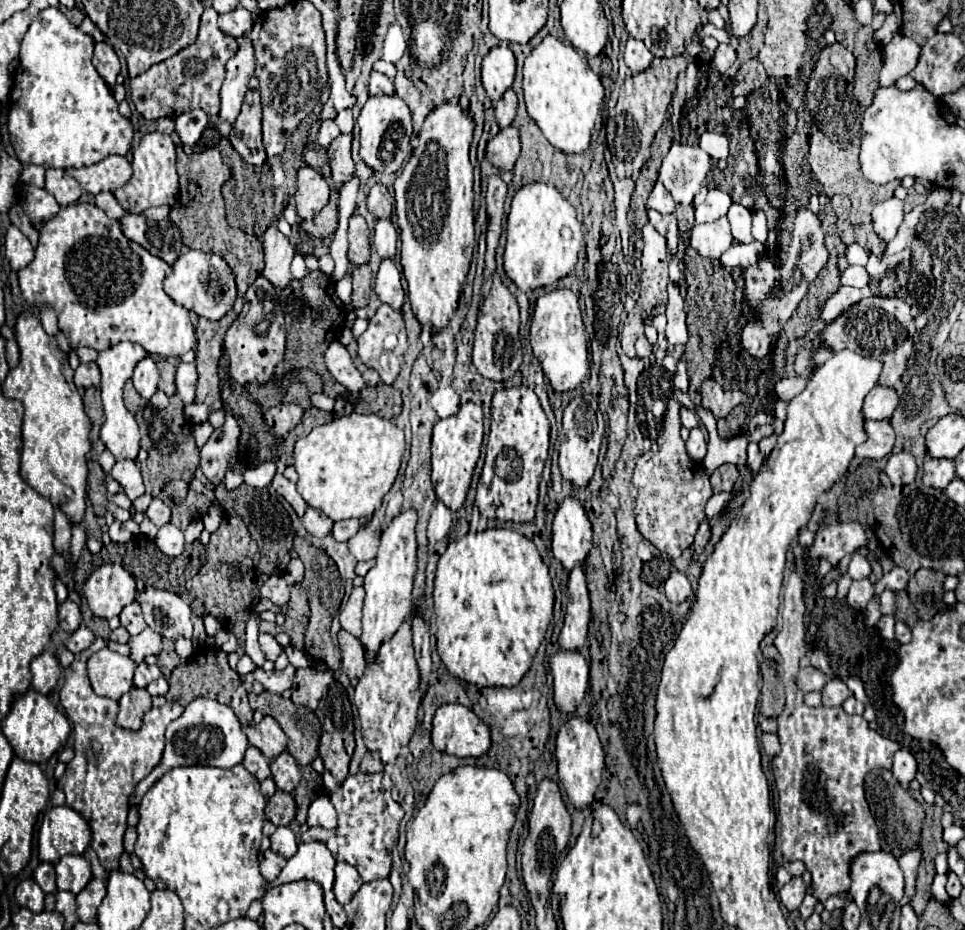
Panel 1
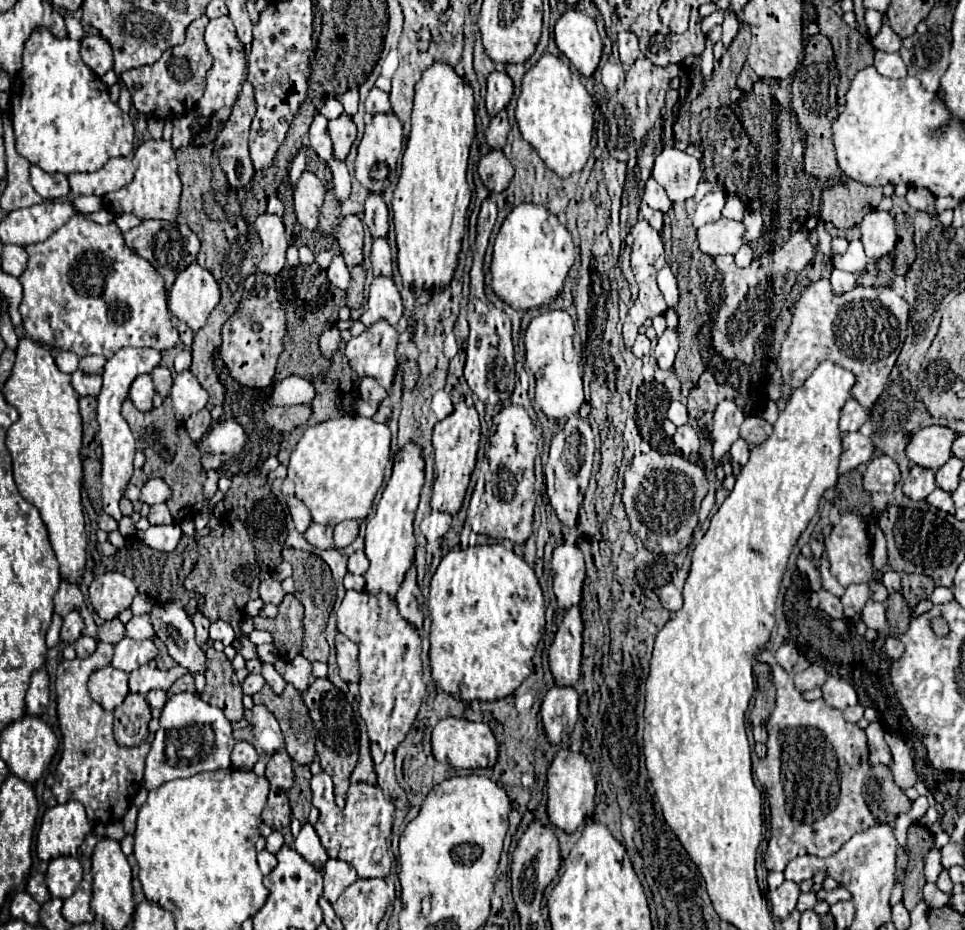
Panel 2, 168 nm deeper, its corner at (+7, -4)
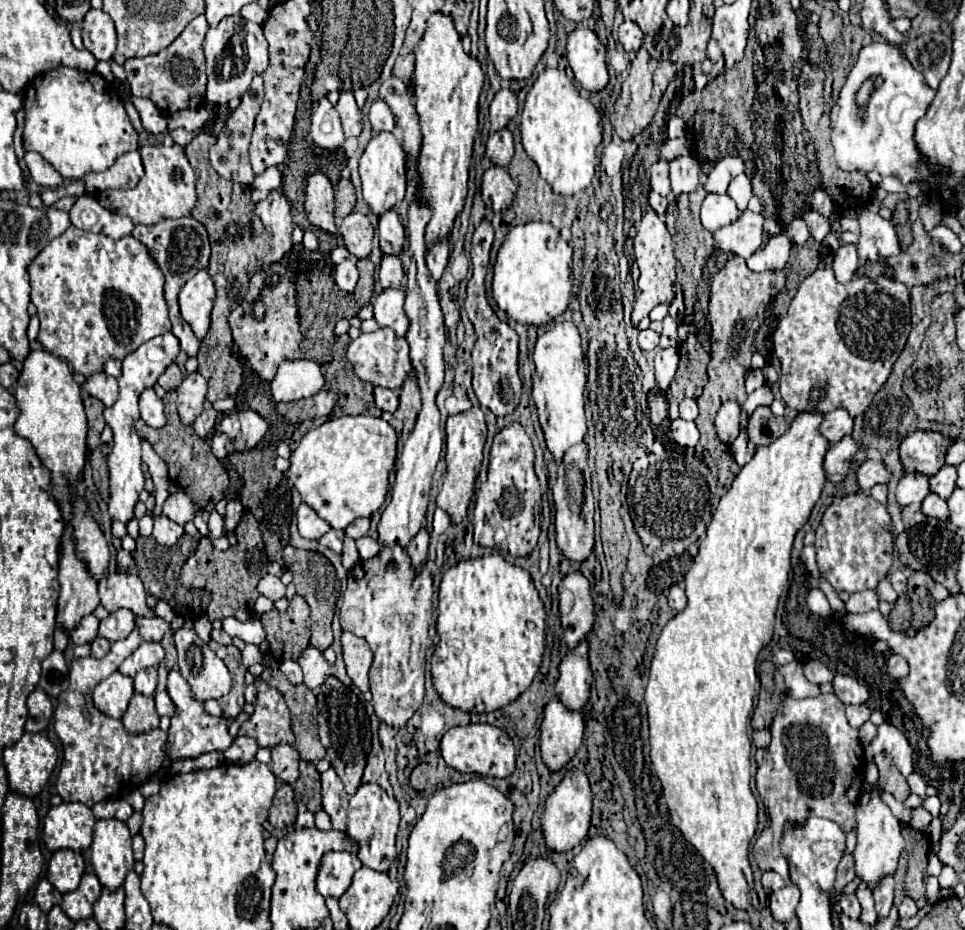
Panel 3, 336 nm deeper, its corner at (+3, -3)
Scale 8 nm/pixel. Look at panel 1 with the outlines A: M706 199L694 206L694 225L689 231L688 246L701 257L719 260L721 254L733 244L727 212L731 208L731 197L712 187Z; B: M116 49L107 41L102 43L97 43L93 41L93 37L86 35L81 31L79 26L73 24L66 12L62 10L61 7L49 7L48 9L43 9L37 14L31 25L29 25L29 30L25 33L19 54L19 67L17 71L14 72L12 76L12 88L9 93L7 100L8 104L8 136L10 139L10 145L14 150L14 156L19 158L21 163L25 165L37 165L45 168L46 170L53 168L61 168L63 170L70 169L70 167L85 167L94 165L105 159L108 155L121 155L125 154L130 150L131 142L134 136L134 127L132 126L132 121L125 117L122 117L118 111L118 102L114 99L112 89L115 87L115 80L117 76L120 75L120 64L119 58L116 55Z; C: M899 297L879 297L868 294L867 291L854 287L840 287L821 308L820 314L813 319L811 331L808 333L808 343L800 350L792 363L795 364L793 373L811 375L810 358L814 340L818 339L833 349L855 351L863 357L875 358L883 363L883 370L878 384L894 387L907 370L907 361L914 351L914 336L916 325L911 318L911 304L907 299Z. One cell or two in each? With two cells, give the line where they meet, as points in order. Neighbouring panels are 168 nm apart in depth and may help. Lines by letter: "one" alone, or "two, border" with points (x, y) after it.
A: two, border (725, 216), (723, 215), (709, 222), (695, 224)
B: two, border (96, 42), (93, 47), (91, 62), (98, 75), (110, 88)
C: two, border (868, 294), (830, 322), (822, 321), (819, 315)

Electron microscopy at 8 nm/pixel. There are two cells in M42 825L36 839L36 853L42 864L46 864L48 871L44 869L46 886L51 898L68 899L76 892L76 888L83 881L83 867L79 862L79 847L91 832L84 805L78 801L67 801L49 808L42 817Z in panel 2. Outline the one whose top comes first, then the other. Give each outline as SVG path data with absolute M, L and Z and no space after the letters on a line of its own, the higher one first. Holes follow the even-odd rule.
M67 801L49 808L42 817L36 853L42 864L61 856L79 857L79 847L91 832L84 805Z
M61 856L46 863L44 869L46 886L51 898L68 899L83 881L83 867L78 858Z

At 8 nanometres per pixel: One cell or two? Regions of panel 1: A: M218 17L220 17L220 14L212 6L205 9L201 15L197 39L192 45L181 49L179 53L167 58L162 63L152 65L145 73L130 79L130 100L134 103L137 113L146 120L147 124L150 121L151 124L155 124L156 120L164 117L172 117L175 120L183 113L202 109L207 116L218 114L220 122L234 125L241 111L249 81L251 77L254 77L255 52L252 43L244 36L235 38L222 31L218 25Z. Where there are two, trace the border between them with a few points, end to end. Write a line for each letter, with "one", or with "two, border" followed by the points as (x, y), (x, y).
A: two, border (236, 38), (238, 48), (225, 64), (225, 76), (219, 90), (218, 114)

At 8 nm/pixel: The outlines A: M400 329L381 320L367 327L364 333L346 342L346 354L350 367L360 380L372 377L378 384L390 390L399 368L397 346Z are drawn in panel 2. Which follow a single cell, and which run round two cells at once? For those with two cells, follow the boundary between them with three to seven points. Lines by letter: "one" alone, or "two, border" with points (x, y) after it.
A: one

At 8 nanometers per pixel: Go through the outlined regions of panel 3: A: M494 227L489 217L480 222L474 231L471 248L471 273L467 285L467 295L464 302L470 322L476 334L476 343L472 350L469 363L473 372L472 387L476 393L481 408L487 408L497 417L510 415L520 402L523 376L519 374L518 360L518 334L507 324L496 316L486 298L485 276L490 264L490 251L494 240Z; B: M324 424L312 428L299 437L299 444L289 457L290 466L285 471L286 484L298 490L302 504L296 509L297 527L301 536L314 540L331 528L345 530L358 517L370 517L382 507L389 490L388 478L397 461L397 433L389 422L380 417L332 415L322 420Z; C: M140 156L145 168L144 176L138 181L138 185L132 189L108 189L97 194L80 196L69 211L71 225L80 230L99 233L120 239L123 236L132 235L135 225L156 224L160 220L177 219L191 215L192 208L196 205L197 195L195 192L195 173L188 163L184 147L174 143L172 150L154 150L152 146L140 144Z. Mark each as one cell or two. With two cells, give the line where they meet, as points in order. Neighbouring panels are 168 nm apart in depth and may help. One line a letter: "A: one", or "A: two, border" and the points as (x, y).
A: one
B: two, border (302, 503), (307, 503), (331, 527)
C: two, border (96, 194), (96, 199), (104, 207), (109, 211), (126, 215), (134, 225)

